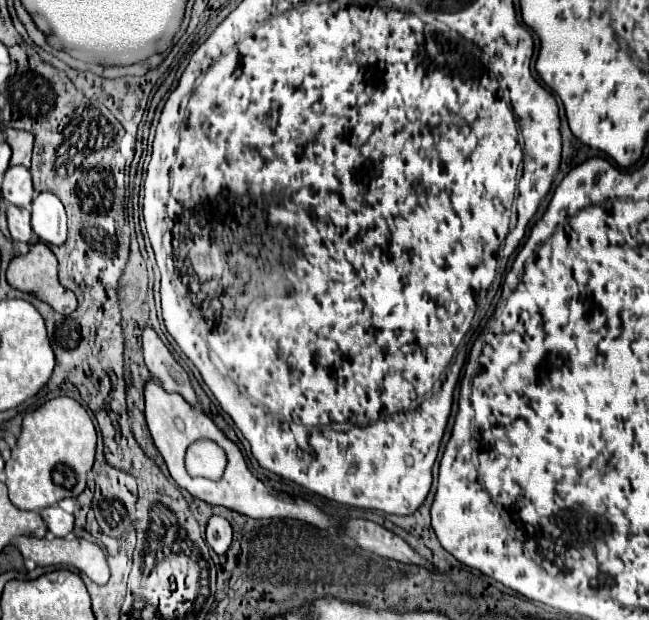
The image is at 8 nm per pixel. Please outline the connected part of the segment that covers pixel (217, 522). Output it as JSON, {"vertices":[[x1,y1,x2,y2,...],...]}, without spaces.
{"vertices":[[213,515,207,523,207,543,215,549,215,553,223,555,229,545,231,545,231,539,233,539,233,529,231,529,231,523,225,521,223,517,217,517]]}

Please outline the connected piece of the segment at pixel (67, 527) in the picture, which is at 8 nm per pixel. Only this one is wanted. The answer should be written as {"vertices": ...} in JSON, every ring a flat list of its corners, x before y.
{"vertices":[[53,505,53,507,47,507,41,511,41,517,45,519,49,531,55,535,55,537,67,537,71,531,73,531,73,525,75,525,75,517,67,511,63,511,61,507]]}

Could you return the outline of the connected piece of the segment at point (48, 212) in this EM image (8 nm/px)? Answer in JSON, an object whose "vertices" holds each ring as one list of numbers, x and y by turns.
{"vertices":[[39,193,33,199,31,227,35,235,49,245,63,245,67,237,65,207,53,193]]}

